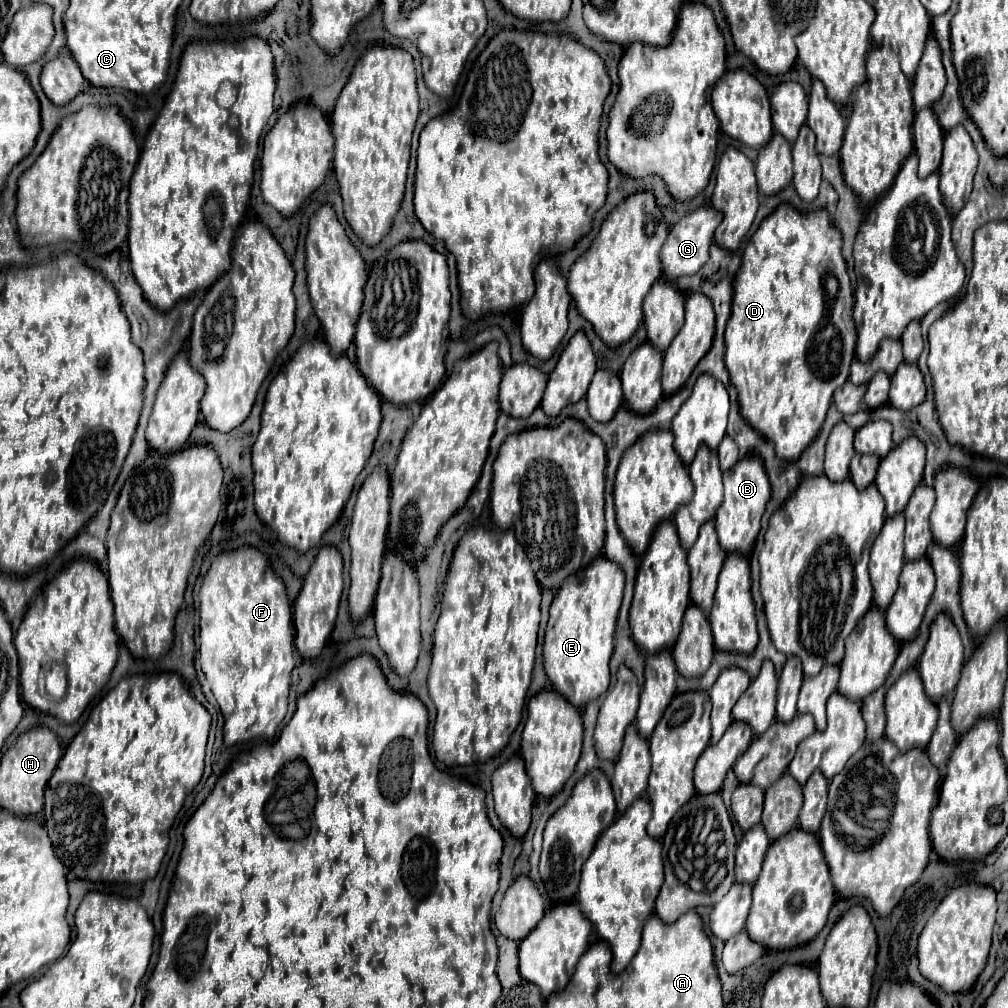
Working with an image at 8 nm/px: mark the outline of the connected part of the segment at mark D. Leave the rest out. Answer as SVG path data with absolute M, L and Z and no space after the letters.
M781 204L773 214L769 214L761 222L761 226L751 236L751 242L745 248L741 272L737 274L737 280L733 284L733 288L735 288L733 312L731 312L727 330L725 330L725 364L727 364L727 370L729 370L729 378L731 378L731 384L737 388L739 408L741 408L743 418L765 440L773 442L777 456L781 456L785 460L797 460L801 456L801 452L811 444L811 440L815 440L815 436L819 434L819 430L821 430L821 426L825 422L825 414L827 414L827 408L831 404L833 392L847 382L849 366L851 366L851 360L855 358L857 330L855 330L855 322L853 322L853 286L851 286L849 272L847 272L847 264L845 264L845 260L841 256L841 244L843 244L841 232L829 222L825 210L801 214L791 204Z

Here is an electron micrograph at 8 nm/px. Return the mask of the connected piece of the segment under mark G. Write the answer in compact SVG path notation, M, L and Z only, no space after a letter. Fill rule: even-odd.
M699 208L687 216L683 216L669 232L669 238L661 252L663 274L669 280L677 280L681 276L689 276L697 272L709 260L709 246L713 244L713 232L721 224L721 212L713 208Z

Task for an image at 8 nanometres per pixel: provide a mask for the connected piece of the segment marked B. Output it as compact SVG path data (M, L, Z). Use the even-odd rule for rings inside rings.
M743 458L725 474L723 484L725 484L725 500L719 506L717 516L715 516L719 544L725 552L737 552L737 554L749 556L755 546L755 540L759 536L759 530L761 530L763 512L771 498L769 478L765 476L765 468L763 468L761 460Z

